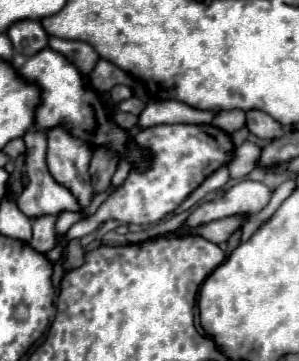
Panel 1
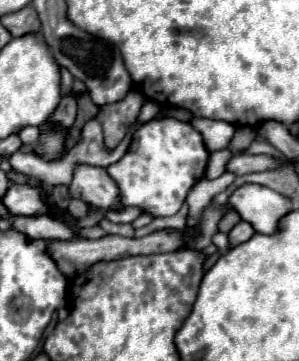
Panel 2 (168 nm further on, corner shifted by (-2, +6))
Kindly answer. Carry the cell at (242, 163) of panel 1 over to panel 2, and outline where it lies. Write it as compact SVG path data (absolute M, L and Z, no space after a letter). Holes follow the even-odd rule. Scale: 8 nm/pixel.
M224 173L218 179L212 179L212 181L200 179L192 187L192 191L186 197L186 201L190 205L190 213L188 213L188 219L186 219L186 229L192 229L192 227L196 227L200 223L202 211L208 207L208 203L212 201L212 197L218 195L218 193L222 193L232 181L234 181L234 175Z

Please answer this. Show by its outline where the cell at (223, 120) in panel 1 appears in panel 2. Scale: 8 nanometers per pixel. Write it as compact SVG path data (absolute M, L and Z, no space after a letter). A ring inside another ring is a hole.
M192 117L190 125L204 137L204 145L208 145L210 153L226 149L232 135L234 135L234 125L230 125L226 121L212 121L212 119Z

